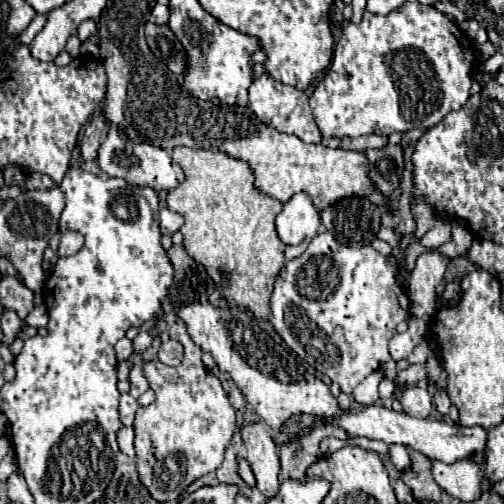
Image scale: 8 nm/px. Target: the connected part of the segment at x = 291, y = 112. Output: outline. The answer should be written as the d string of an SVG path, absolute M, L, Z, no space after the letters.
M264 73L262 77L258 77L250 89L250 103L248 107L254 111L254 115L266 123L266 125L272 125L276 127L278 131L282 133L290 133L290 135L296 135L300 137L304 143L320 143L322 141L322 135L320 135L320 129L312 117L312 111L310 111L310 97L306 95L306 91L302 89L296 89L292 85L284 85L280 81L276 81L272 75Z

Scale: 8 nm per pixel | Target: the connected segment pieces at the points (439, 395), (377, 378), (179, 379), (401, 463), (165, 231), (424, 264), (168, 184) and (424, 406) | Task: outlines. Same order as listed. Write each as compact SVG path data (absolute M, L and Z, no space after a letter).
M436 389L436 393L434 393L434 405L436 405L436 409L438 409L438 413L440 413L440 415L448 415L450 399L448 399L446 391L440 391L440 389Z
M374 371L374 373L370 373L370 375L368 375L368 377L354 389L354 393L352 393L354 401L360 403L360 405L364 405L364 407L374 405L374 403L380 399L380 397L378 397L378 385L380 385L382 379L384 379L382 371Z
M172 323L168 335L184 345L184 359L178 367L168 367L158 359L144 363L144 377L156 399L152 405L140 407L134 419L138 473L158 501L178 499L192 481L220 467L236 429L236 411L218 377L204 367L202 349L192 343L182 323Z
M390 445L390 461L392 461L392 465L396 467L396 469L408 469L410 467L410 455L408 455L408 451L406 451L406 447L402 447L402 445Z
M160 209L160 229L162 235L172 235L184 225L184 217L178 213L172 213L170 209Z
M426 251L410 273L410 311L412 315L430 321L436 313L436 287L444 277L450 259L440 251Z
M112 125L108 129L108 135L100 143L96 161L98 161L98 167L102 173L106 173L110 177L122 177L134 185L148 185L154 191L162 191L162 189L170 191L170 189L178 187L178 183L182 183L182 179L184 179L182 167L170 157L170 153L166 149L154 147L150 143L134 143L132 139L128 139L128 135L118 125Z
M408 387L404 389L402 397L400 397L400 403L404 407L404 413L408 415L414 415L414 417L428 417L430 411L432 411L432 401L430 401L430 395L424 387Z

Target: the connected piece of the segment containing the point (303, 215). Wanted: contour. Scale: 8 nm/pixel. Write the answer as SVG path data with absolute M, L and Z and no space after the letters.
M306 193L294 195L276 217L276 231L284 245L298 245L318 235L320 213Z

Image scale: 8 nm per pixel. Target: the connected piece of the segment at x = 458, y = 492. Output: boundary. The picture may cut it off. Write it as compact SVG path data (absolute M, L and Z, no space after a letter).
M462 459L458 463L440 463L432 461L432 475L434 481L452 497L460 501L476 501L484 493L482 481L486 477L486 461L478 463L474 459Z

